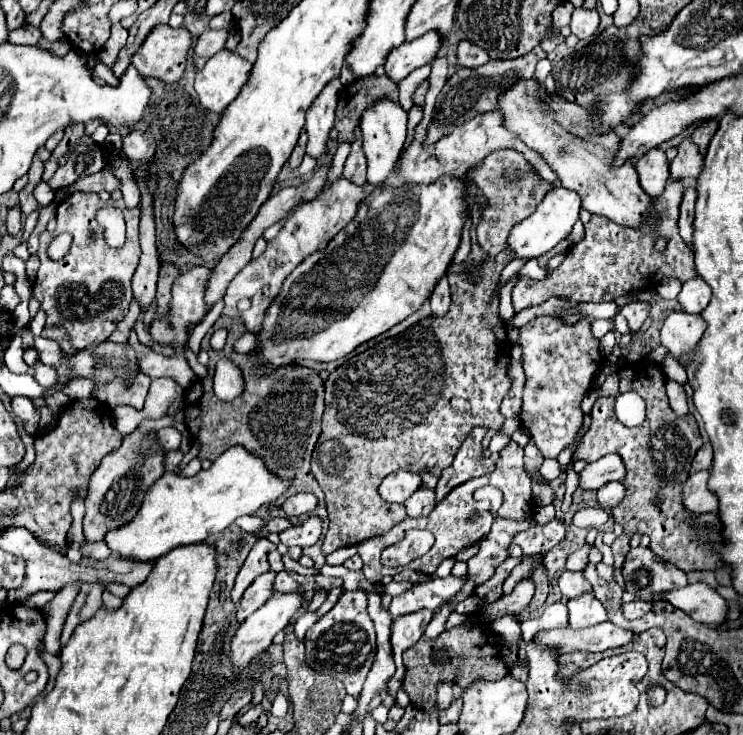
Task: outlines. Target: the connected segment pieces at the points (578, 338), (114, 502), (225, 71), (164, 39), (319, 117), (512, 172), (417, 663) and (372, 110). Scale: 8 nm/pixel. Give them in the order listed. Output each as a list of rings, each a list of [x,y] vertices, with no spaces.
[[[539,316],[520,328],[518,344],[524,352],[522,366],[526,372],[522,426],[528,430],[544,458],[556,458],[574,442],[576,432],[582,426],[582,398],[594,388],[594,378],[604,366],[600,342],[592,336],[588,318],[566,324],[556,316]]]
[[[136,428],[132,434],[122,438],[120,448],[112,450],[102,460],[102,464],[92,474],[88,486],[86,514],[84,514],[84,536],[88,542],[100,542],[104,540],[106,532],[132,522],[132,518],[138,514],[144,502],[148,488],[164,476],[166,454],[168,452],[162,448],[158,432],[150,430],[148,434],[144,434],[140,432],[140,428]]]
[[[220,50],[206,66],[196,72],[196,92],[200,104],[212,112],[224,112],[248,82],[252,64],[232,50]]]
[[[160,24],[144,38],[140,48],[132,54],[130,64],[142,76],[178,82],[186,68],[186,56],[192,44],[190,38],[192,36],[184,26],[172,28],[168,24]]]
[[[332,80],[306,112],[304,128],[308,132],[308,148],[306,148],[308,156],[320,158],[326,152],[330,130],[334,128],[334,110],[336,110],[336,98],[340,86],[342,86],[340,80]]]
[[[516,150],[492,152],[488,158],[484,158],[484,162],[478,168],[468,170],[468,176],[488,198],[488,206],[484,208],[484,212],[480,216],[476,236],[478,236],[480,248],[490,258],[508,248],[508,236],[510,236],[512,226],[516,226],[518,222],[528,218],[536,210],[538,202],[550,190],[554,190],[554,184],[540,178],[538,172],[532,168],[532,164]]]
[[[472,616],[468,622],[464,622],[458,628],[442,632],[434,640],[420,638],[420,642],[416,642],[416,646],[412,646],[404,652],[406,674],[402,680],[402,688],[408,692],[410,700],[420,710],[438,710],[436,708],[436,690],[438,690],[440,682],[468,686],[468,682],[472,682],[472,678],[500,680],[508,674],[508,670],[498,654],[500,646],[502,646],[502,638],[498,634],[494,634],[486,624],[482,624],[478,620],[478,616]]]
[[[382,98],[376,104],[368,106],[362,114],[360,128],[364,134],[364,154],[368,158],[368,182],[378,186],[388,178],[392,166],[396,164],[396,158],[404,146],[406,140],[406,124],[408,124],[408,112],[394,100]]]

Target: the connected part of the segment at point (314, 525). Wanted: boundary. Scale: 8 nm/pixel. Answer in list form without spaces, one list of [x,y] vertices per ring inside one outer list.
[[[310,516],[304,520],[304,524],[300,526],[292,526],[284,532],[280,532],[280,542],[286,544],[288,548],[298,546],[298,548],[310,548],[318,542],[322,534],[322,520],[318,516]]]

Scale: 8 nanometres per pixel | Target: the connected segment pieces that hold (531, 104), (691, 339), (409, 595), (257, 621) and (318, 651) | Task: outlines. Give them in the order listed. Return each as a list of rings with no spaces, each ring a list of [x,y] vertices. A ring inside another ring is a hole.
[[[536,78],[518,80],[498,94],[498,110],[502,114],[502,126],[542,154],[562,180],[564,188],[576,190],[582,196],[582,208],[590,214],[606,216],[620,226],[636,228],[644,222],[652,198],[640,188],[632,160],[626,160],[616,168],[614,162],[616,152],[620,150],[620,136],[614,130],[608,134],[596,134],[598,122],[592,120],[588,110],[560,96],[550,98],[544,84]]]
[[[672,312],[660,332],[660,344],[676,358],[688,356],[696,350],[706,330],[706,322],[700,316],[686,312]]]
[[[450,574],[446,578],[430,580],[428,584],[416,584],[410,590],[402,592],[400,596],[392,598],[390,614],[392,614],[392,618],[396,618],[402,614],[422,610],[422,608],[434,610],[442,602],[448,602],[452,596],[456,596],[464,588],[466,582],[468,582],[468,574],[466,576],[452,576]]]
[[[274,592],[272,598],[260,610],[256,610],[252,616],[248,616],[248,620],[242,622],[242,626],[238,628],[238,632],[232,638],[230,658],[232,658],[234,668],[242,670],[244,666],[248,666],[248,662],[256,654],[264,652],[272,644],[272,638],[292,620],[292,616],[296,616],[300,612],[302,604],[304,604],[304,594],[302,592]]]
[[[344,592],[336,606],[306,632],[304,644],[308,666],[312,666],[316,672],[340,678],[348,694],[360,694],[364,678],[376,656],[376,632],[374,622],[366,612],[366,592]]]

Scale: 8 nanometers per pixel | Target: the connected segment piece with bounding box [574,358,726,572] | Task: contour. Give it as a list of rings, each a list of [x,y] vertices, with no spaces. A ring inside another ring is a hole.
[[[644,358],[620,370],[620,392],[634,390],[644,398],[646,420],[636,428],[626,428],[614,414],[614,398],[600,398],[590,412],[592,426],[584,434],[582,444],[574,456],[576,460],[596,462],[608,452],[620,454],[624,458],[628,478],[622,482],[626,486],[622,504],[612,508],[616,524],[620,524],[628,534],[632,530],[648,534],[652,552],[684,572],[714,572],[726,566],[720,556],[720,550],[724,546],[724,526],[720,522],[720,516],[718,512],[692,514],[682,504],[682,488],[690,472],[690,462],[702,446],[702,438],[692,414],[678,416],[670,408],[664,384],[666,376],[662,372],[662,366]]]

